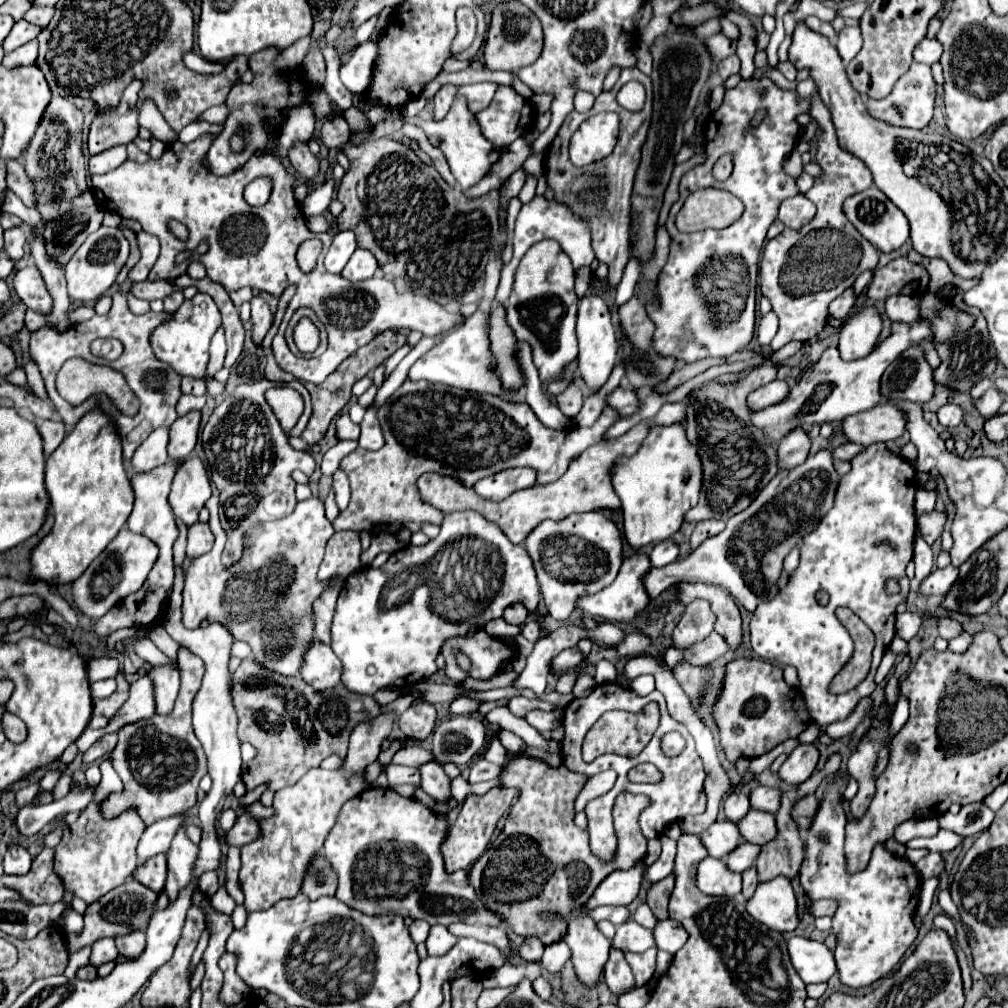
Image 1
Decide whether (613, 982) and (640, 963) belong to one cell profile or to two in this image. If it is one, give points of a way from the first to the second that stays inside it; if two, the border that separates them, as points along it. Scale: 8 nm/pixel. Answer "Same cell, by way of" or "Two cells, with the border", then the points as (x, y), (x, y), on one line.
Two cells, with the border (626, 953), (627, 962), (631, 967), (635, 979), (635, 988)

